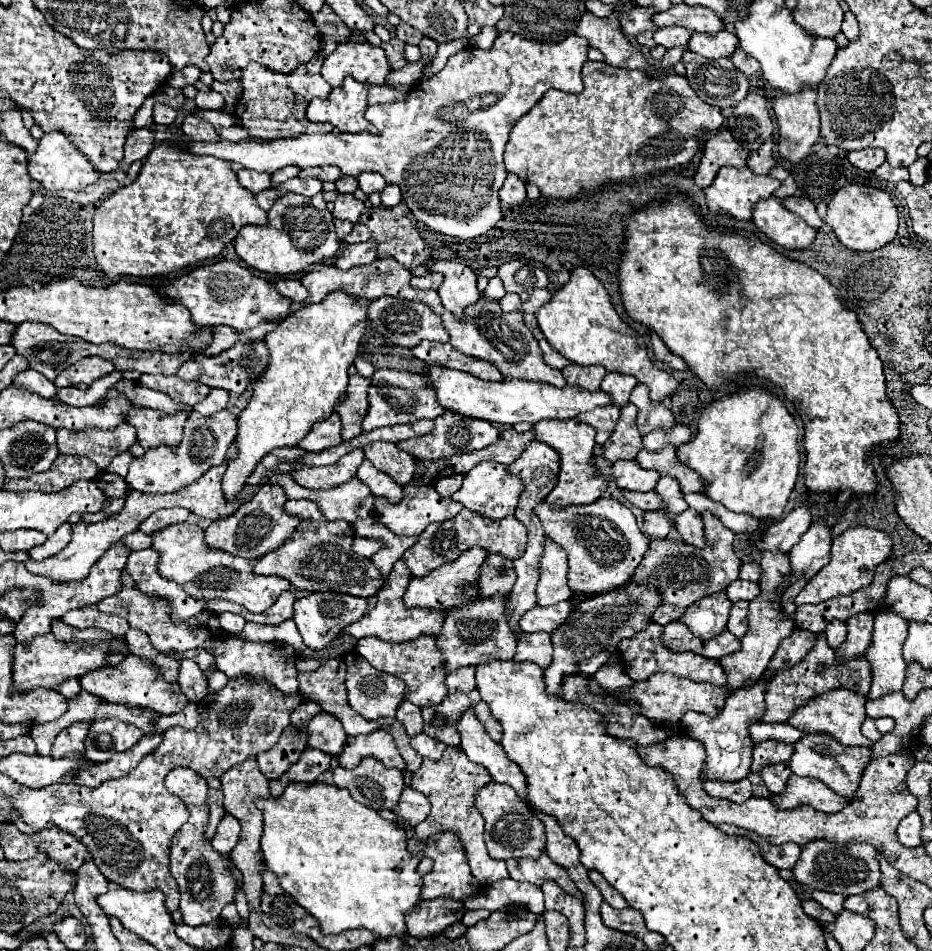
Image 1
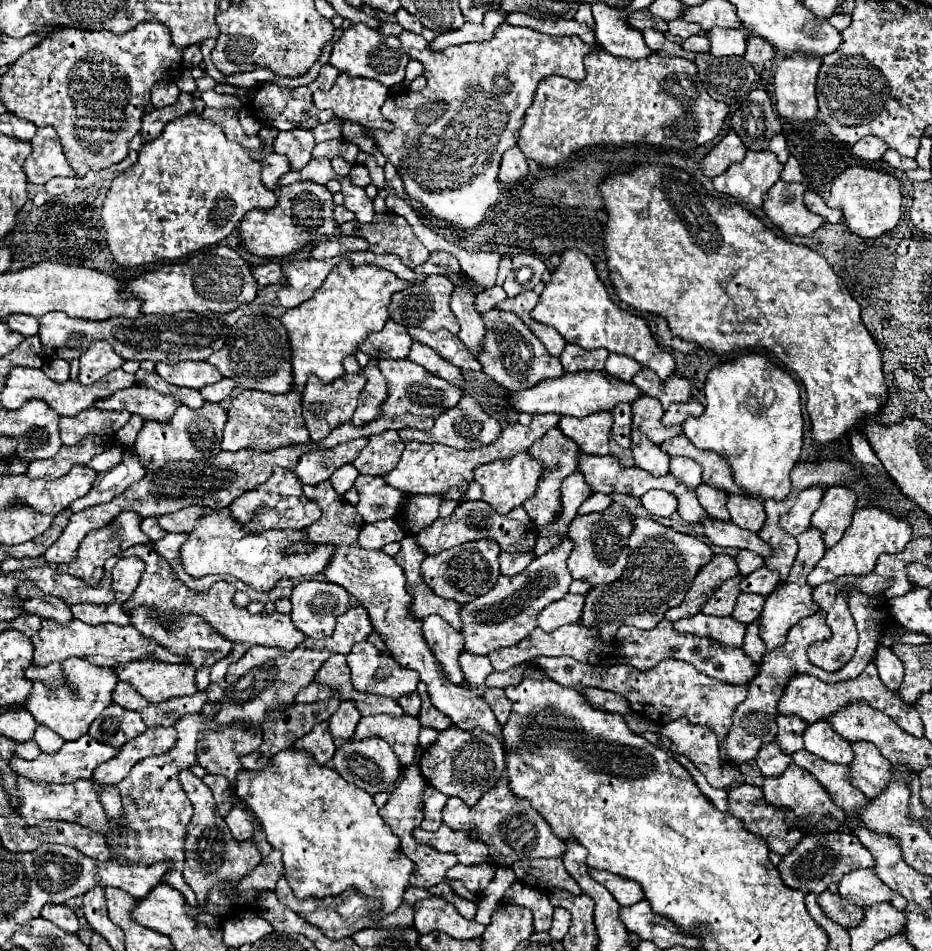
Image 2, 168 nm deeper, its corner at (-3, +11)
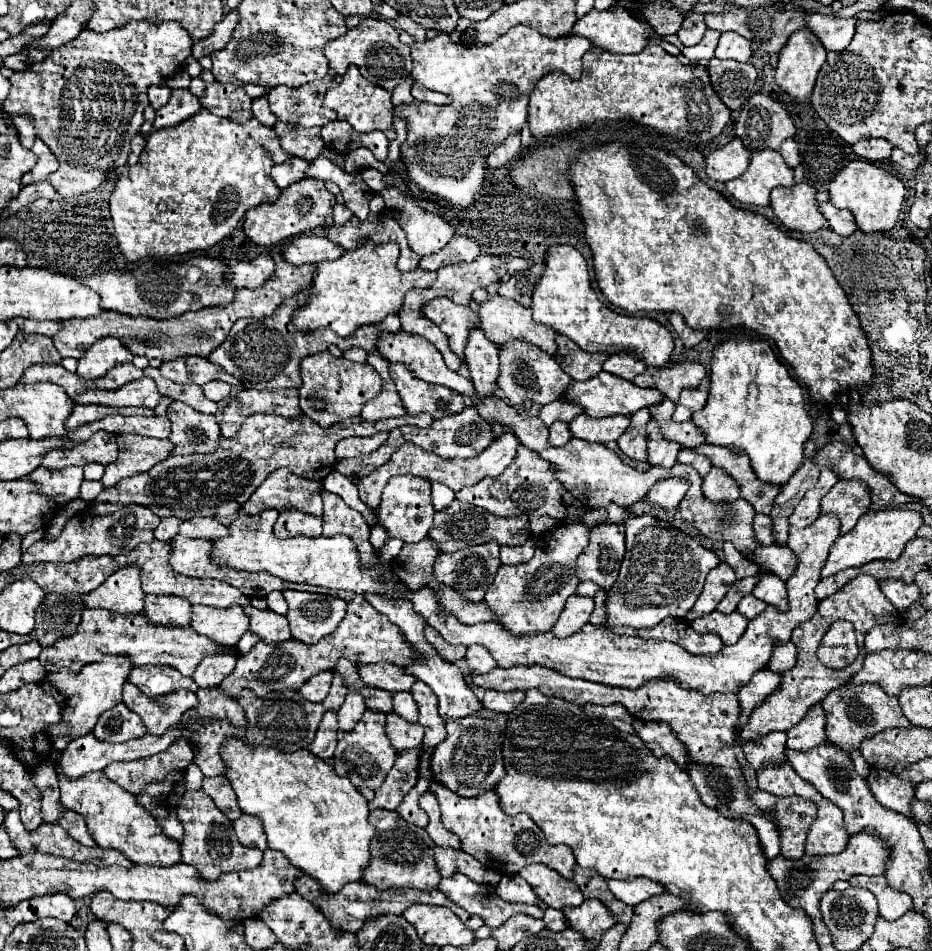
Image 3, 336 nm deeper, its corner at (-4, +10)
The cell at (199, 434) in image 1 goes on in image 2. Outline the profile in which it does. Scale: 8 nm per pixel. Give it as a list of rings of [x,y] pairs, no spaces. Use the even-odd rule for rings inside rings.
[[[204,403],[200,409],[190,409],[186,405],[180,405],[170,423],[146,421],[142,431],[138,433],[134,451],[138,453],[138,459],[144,465],[146,473],[154,473],[156,469],[164,467],[168,461],[182,461],[182,459],[198,461],[198,459],[216,457],[216,453],[222,451],[220,443],[226,421],[228,413],[216,403]]]

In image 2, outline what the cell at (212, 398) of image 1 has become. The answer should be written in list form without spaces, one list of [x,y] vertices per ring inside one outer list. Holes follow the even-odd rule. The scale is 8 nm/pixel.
[[[222,379],[222,381],[214,383],[214,385],[206,385],[200,393],[202,393],[204,401],[210,401],[210,403],[220,403],[222,399],[226,399],[226,397],[232,393],[234,385],[236,385],[236,383],[234,383],[232,379]]]

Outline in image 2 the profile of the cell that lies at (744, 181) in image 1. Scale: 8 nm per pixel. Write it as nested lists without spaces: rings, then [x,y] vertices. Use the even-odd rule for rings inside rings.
[[[748,151],[742,161],[732,163],[712,181],[716,191],[760,207],[764,193],[780,179],[782,167],[784,165],[770,151]]]

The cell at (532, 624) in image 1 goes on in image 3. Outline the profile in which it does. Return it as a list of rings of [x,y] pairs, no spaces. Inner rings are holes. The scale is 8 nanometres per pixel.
[[[571,596],[565,604],[565,610],[561,612],[561,618],[557,620],[557,624],[551,628],[551,632],[557,638],[567,638],[573,636],[577,632],[581,632],[581,628],[589,622],[593,612],[593,598],[585,598],[585,596]]]

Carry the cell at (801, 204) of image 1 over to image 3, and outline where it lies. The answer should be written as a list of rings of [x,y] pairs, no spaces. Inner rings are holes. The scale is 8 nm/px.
[[[829,202],[821,204],[821,212],[823,216],[829,220],[829,226],[839,234],[839,236],[851,236],[857,226],[855,226],[855,218],[853,214],[849,214],[849,210],[839,210],[835,206],[831,206]]]

